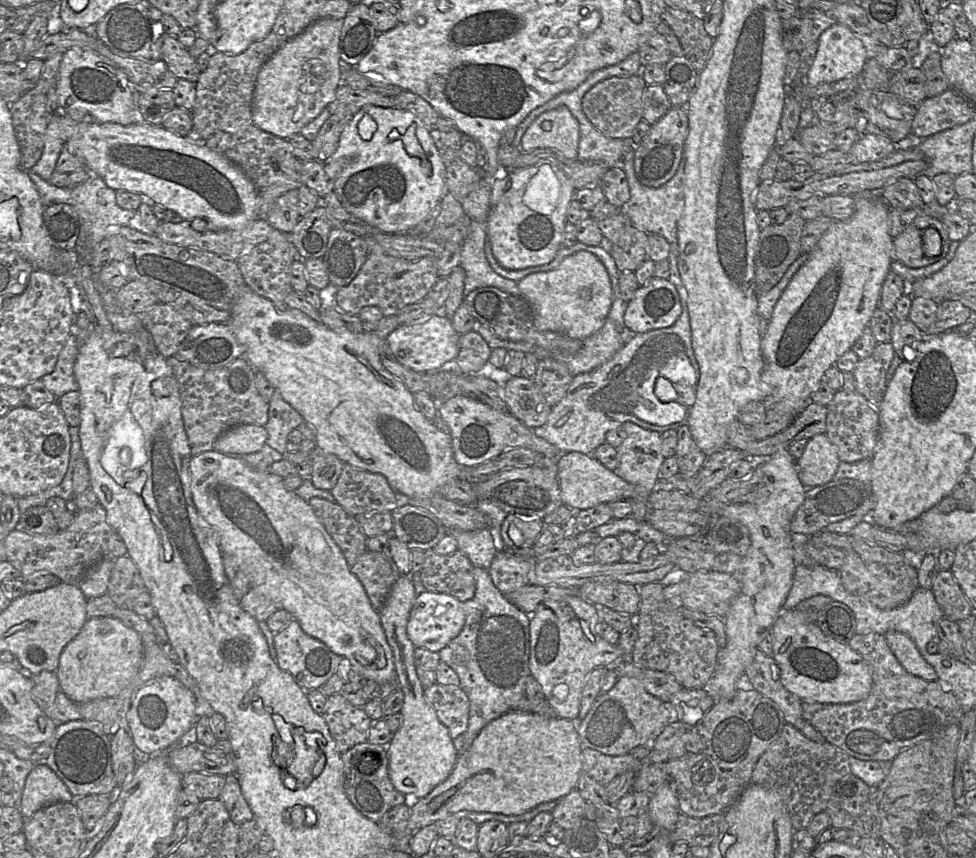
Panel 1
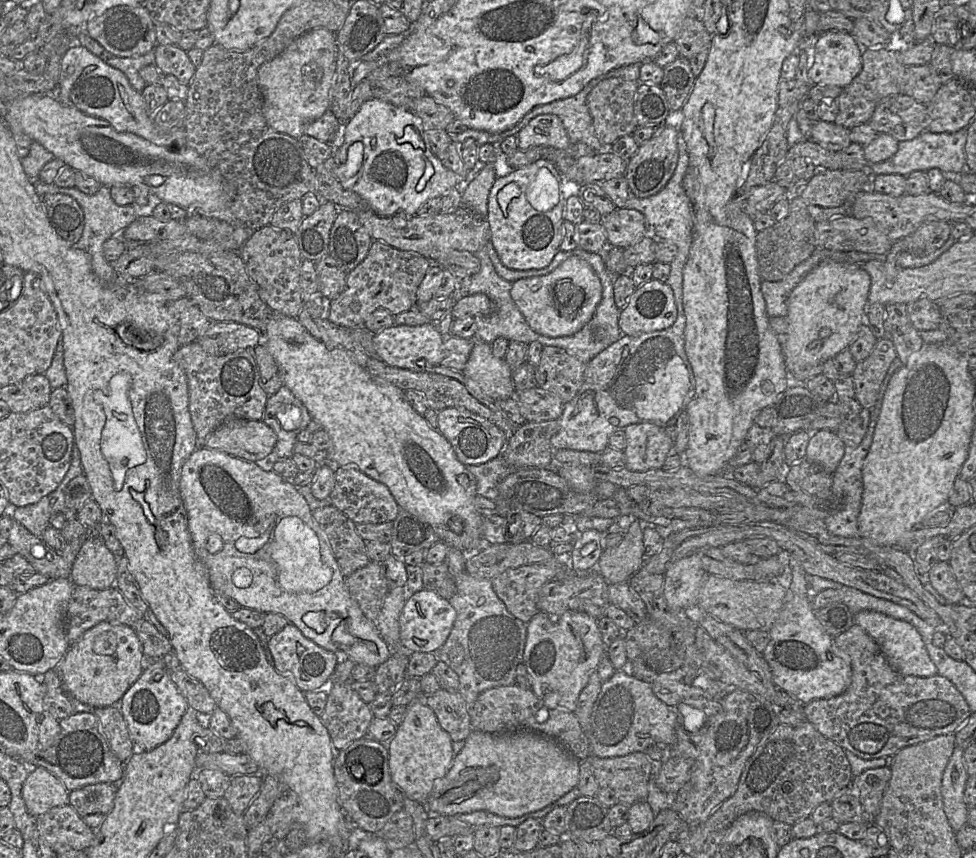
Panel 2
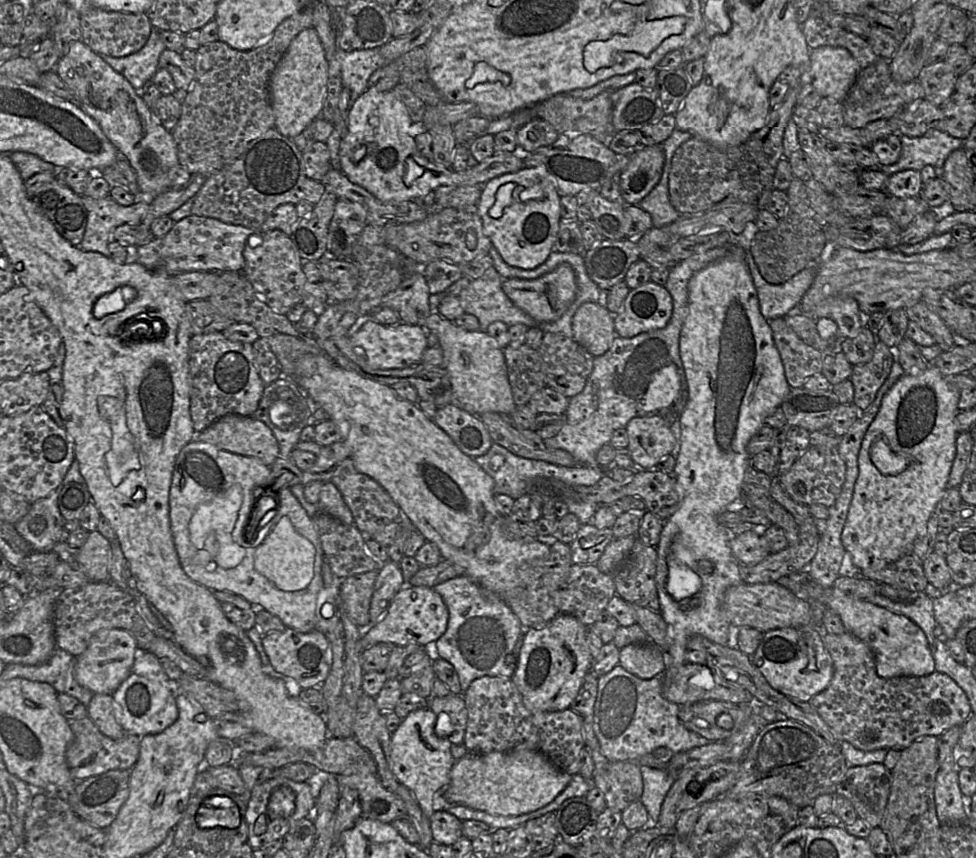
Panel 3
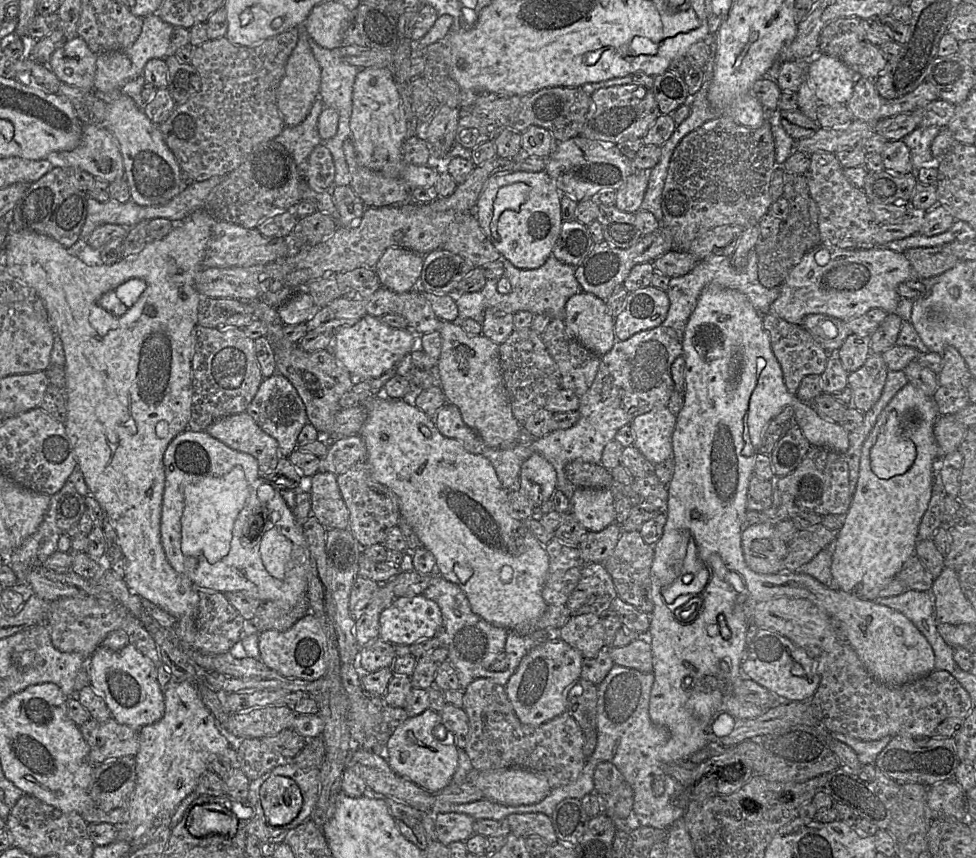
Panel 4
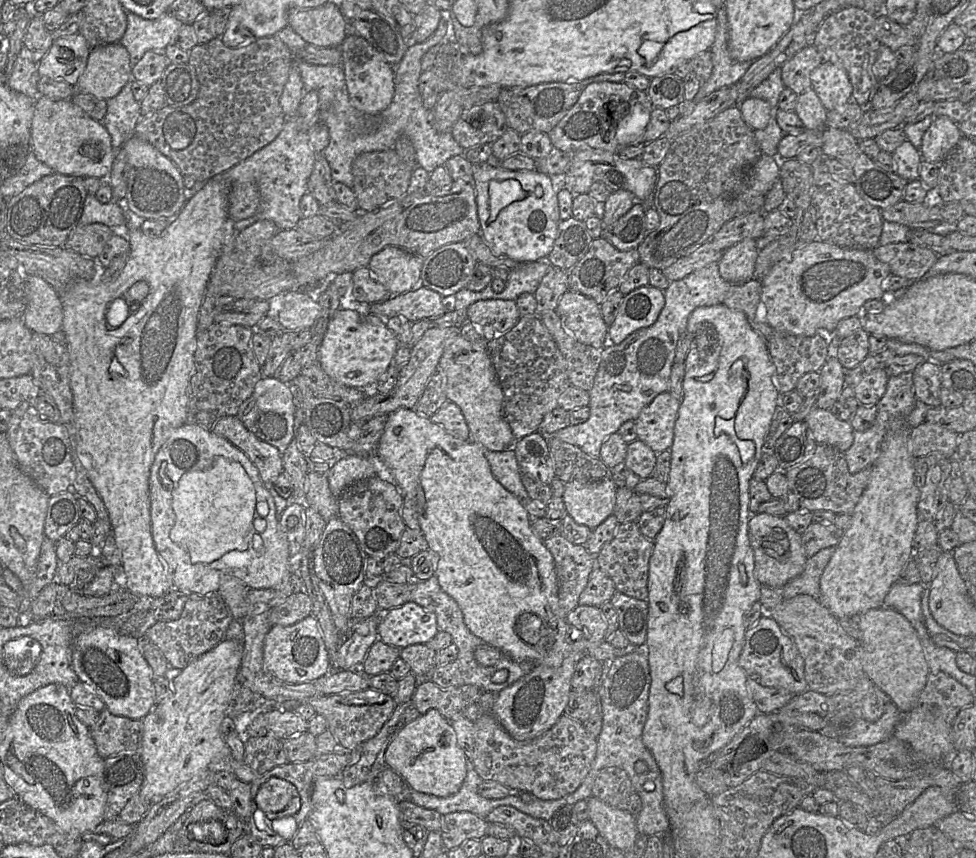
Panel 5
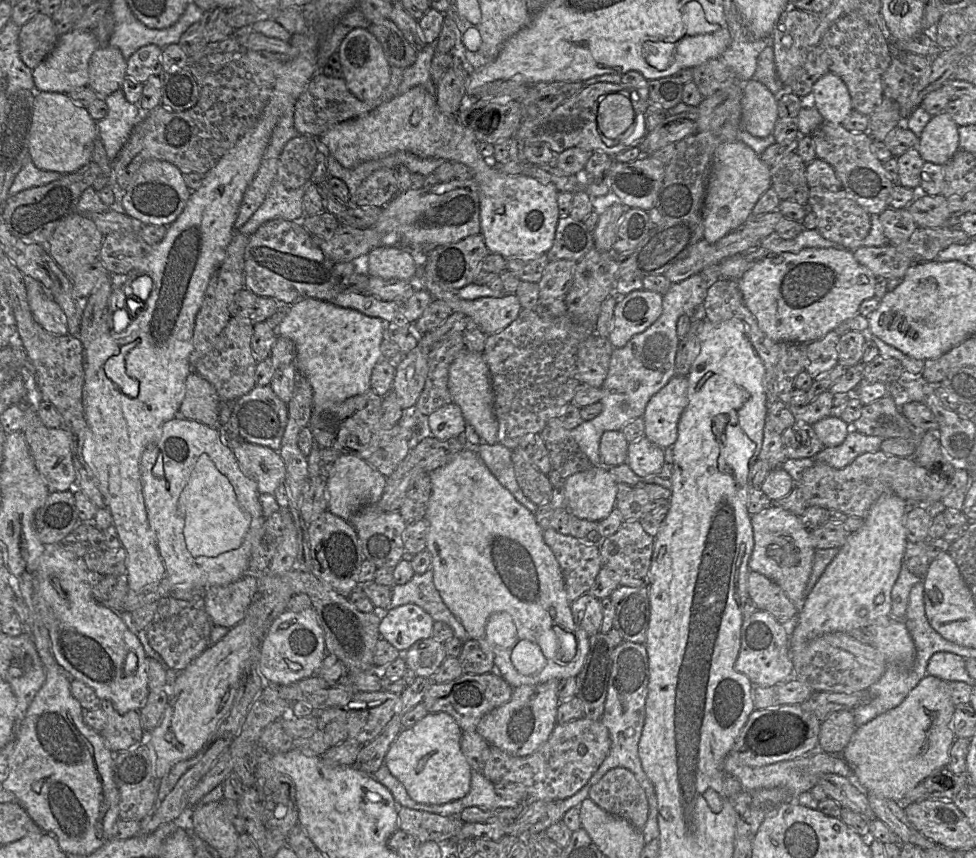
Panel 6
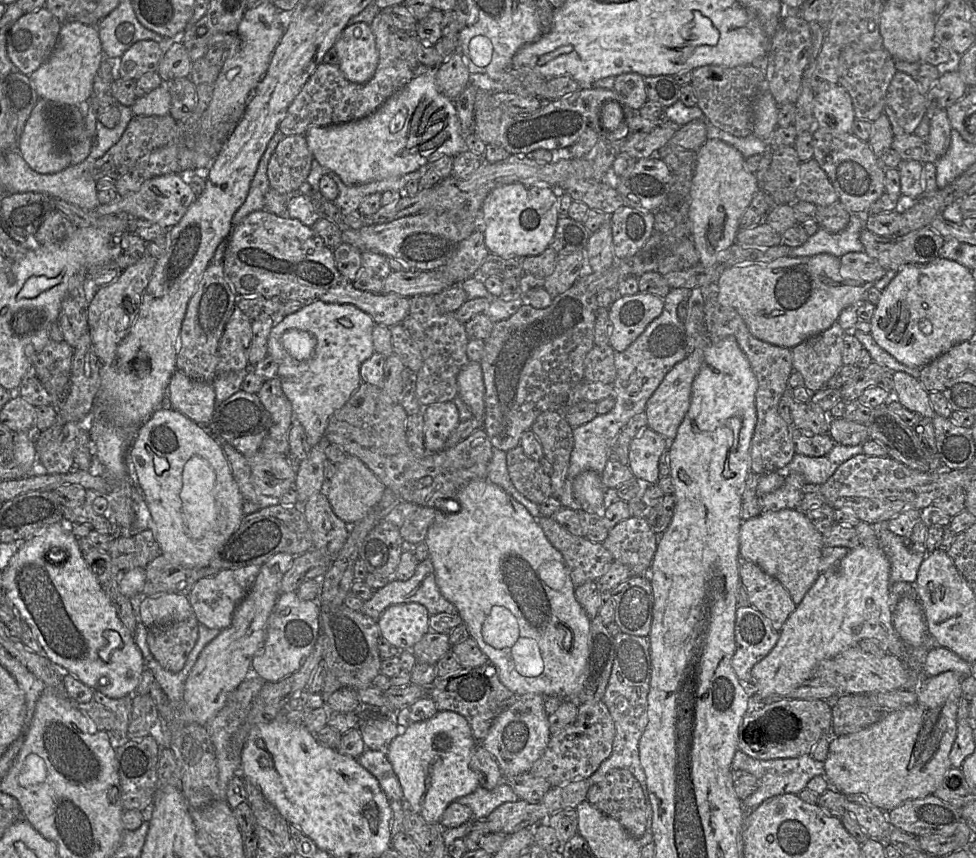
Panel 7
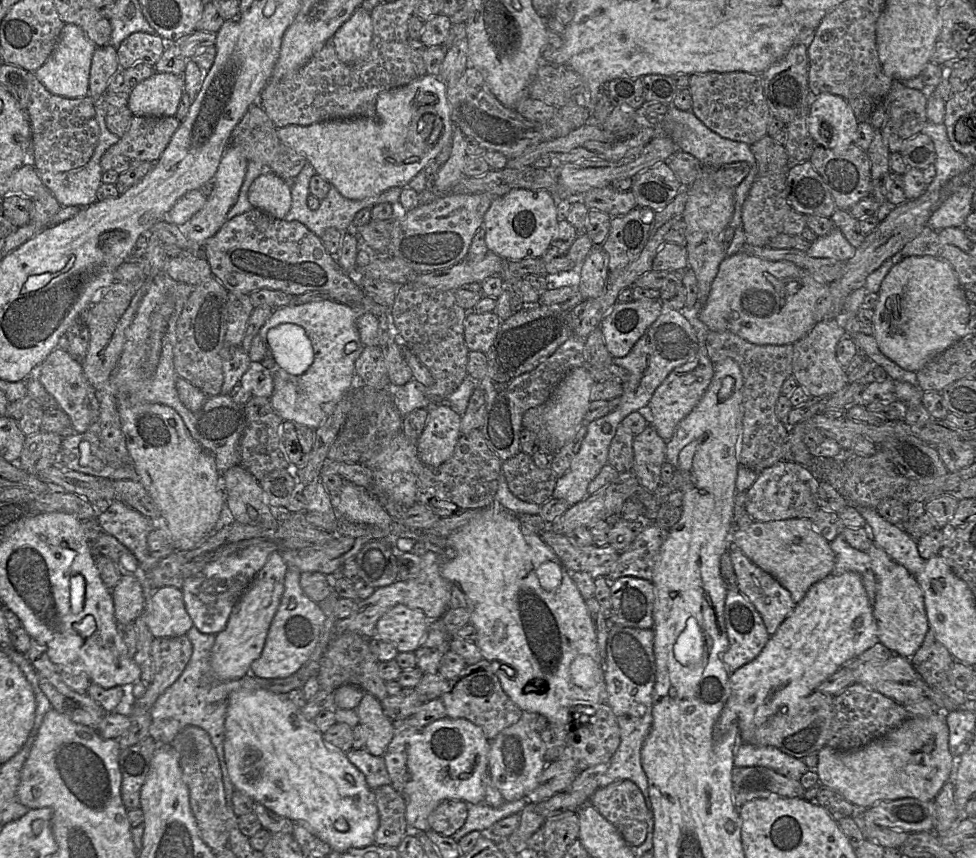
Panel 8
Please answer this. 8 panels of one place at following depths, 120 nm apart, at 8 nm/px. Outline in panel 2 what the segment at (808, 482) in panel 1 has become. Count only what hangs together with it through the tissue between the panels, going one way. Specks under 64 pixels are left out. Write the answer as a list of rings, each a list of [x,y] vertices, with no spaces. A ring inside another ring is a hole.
[[[834,431],[811,433],[806,459],[825,472],[834,474],[845,452],[845,444]]]

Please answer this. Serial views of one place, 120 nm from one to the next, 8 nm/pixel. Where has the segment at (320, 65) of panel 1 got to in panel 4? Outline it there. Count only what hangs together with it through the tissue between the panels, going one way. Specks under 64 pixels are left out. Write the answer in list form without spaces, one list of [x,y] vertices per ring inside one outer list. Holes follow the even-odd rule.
[[[303,27],[296,47],[286,63],[285,74],[277,89],[277,106],[288,127],[293,127],[305,120],[313,103],[319,98],[321,85],[321,68],[310,46],[310,37]]]

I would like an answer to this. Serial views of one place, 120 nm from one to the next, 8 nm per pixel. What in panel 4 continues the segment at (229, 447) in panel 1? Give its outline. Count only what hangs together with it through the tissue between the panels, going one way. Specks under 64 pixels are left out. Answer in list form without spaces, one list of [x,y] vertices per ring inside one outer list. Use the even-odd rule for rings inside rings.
[[[246,412],[219,419],[205,431],[228,447],[255,457],[258,461],[260,474],[263,477],[268,477],[276,469],[280,458],[278,442],[265,433]]]

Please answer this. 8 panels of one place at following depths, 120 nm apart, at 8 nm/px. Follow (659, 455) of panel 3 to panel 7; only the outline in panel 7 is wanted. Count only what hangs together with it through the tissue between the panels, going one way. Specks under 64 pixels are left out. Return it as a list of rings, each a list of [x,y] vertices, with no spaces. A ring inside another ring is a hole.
[[[708,343],[697,346],[693,353],[678,362],[664,377],[656,391],[646,404],[645,413],[648,419],[648,428],[660,434],[666,440],[673,441],[684,417],[688,413],[691,403],[692,384],[697,376]]]

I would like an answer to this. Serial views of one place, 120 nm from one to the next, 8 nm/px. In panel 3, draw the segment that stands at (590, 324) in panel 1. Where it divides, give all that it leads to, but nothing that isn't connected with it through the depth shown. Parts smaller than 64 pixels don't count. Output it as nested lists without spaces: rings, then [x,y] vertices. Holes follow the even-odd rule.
[[[567,263],[536,279],[510,278],[503,280],[502,289],[507,297],[521,310],[537,321],[554,322],[559,319],[575,299],[577,284],[572,267]]]

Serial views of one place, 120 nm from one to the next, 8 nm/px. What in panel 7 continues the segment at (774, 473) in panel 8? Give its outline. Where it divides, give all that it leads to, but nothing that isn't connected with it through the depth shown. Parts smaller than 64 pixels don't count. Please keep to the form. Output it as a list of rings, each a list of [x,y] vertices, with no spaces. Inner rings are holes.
[[[785,473],[782,487],[772,493],[758,497],[763,512],[775,512],[782,509],[797,509],[802,499],[804,478],[798,473]]]

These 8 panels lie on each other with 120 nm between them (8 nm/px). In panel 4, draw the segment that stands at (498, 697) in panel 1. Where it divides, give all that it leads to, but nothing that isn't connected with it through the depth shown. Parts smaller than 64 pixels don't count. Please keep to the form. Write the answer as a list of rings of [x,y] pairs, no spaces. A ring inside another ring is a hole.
[[[434,574],[429,587],[423,595],[436,602],[441,610],[442,625],[437,633],[440,647],[448,650],[448,661],[457,672],[460,690],[467,687],[478,678],[487,678],[499,685],[506,685],[514,674],[523,657],[535,646],[546,641],[558,630],[536,630],[528,635],[495,626],[473,613],[469,600],[464,591],[456,584],[445,580],[439,574]],[[501,652],[506,653],[508,667],[505,671],[492,671],[491,666]]]

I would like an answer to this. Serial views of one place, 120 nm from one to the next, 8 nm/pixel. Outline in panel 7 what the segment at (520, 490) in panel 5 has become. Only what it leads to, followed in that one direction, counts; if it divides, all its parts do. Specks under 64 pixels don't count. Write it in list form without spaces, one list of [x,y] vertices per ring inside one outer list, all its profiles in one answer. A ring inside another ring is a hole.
[[[492,447],[492,459],[488,465],[487,478],[494,484],[501,487],[517,502],[522,504],[528,512],[538,521],[541,518],[539,505],[528,500],[515,488],[507,469],[507,452]]]

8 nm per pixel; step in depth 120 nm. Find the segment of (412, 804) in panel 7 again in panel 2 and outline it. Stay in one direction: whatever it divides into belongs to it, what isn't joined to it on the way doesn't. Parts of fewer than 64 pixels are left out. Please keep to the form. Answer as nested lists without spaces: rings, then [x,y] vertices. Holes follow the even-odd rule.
[[[422,697],[412,700],[406,708],[403,722],[388,743],[390,776],[405,796],[424,804],[436,780],[443,778],[452,764],[453,741]]]

